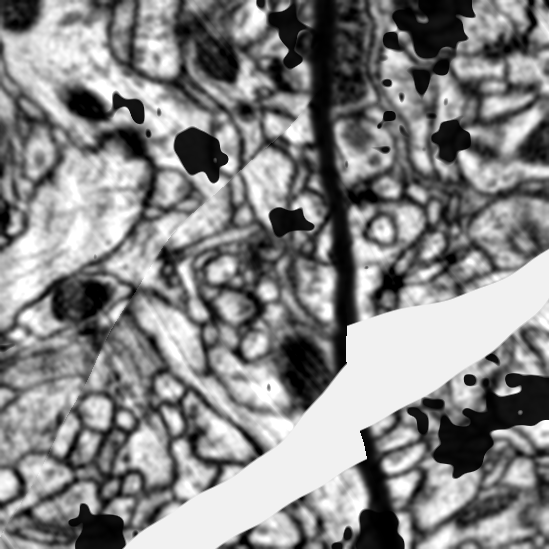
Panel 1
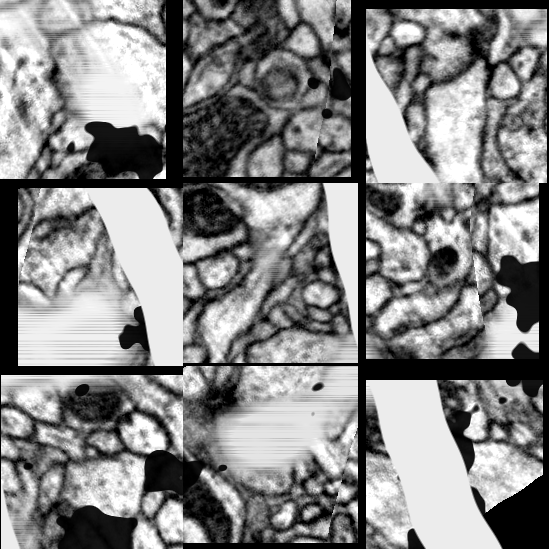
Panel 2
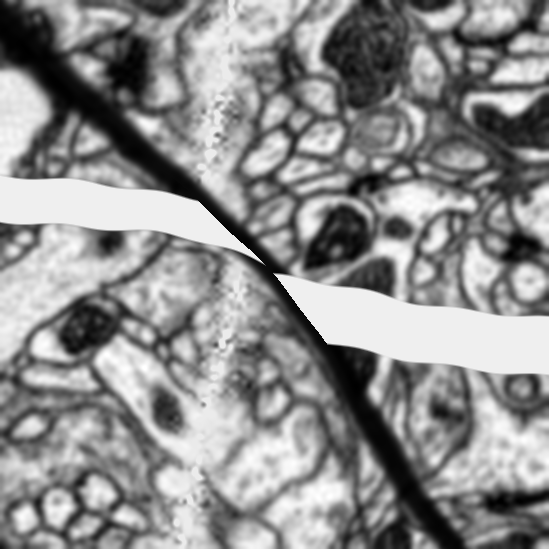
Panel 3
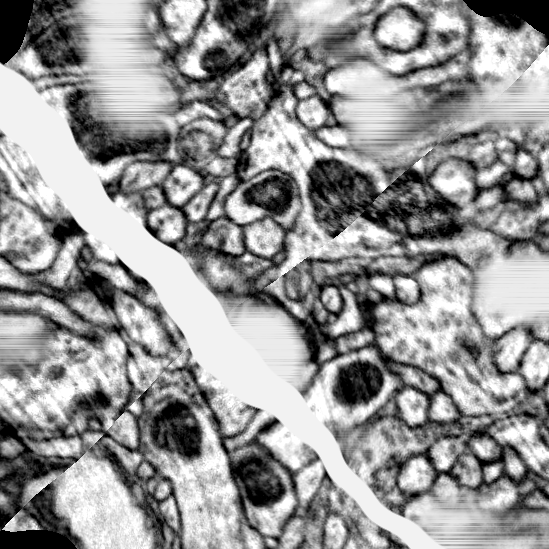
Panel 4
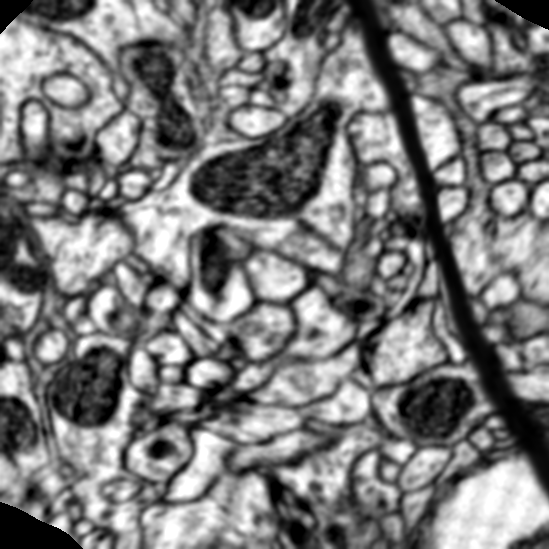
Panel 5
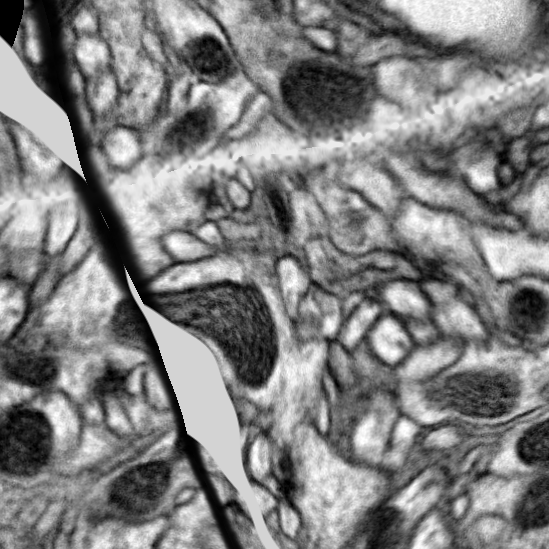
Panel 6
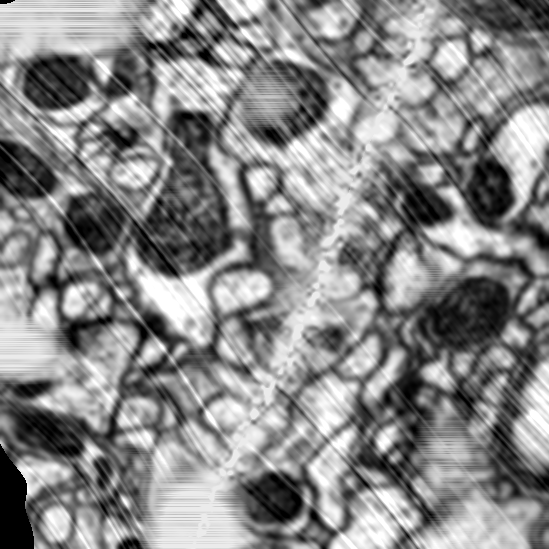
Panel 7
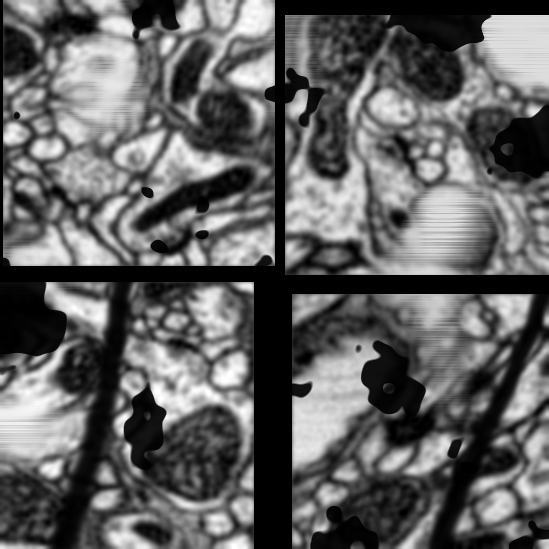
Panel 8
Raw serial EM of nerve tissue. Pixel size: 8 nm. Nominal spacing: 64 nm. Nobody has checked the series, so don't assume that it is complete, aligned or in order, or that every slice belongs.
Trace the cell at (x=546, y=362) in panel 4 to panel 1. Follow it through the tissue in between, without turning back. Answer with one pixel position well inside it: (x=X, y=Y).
(x=277, y=531)

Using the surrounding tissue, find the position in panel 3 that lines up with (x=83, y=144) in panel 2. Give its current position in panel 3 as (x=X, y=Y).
(x=78, y=132)

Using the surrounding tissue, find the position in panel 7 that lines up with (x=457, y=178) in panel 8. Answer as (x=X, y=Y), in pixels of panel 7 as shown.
(x=59, y=132)

